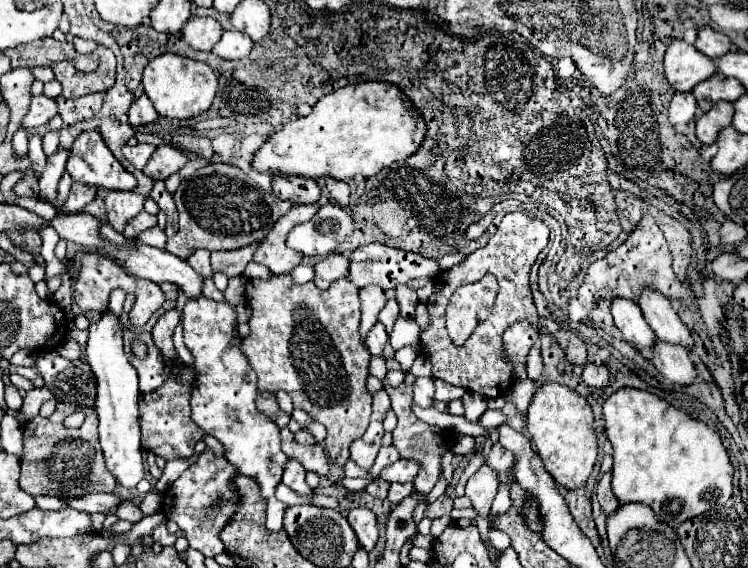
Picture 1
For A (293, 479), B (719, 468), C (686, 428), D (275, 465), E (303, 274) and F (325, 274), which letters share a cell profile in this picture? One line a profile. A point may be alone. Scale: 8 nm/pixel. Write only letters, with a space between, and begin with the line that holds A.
A
B C
D
E
F

